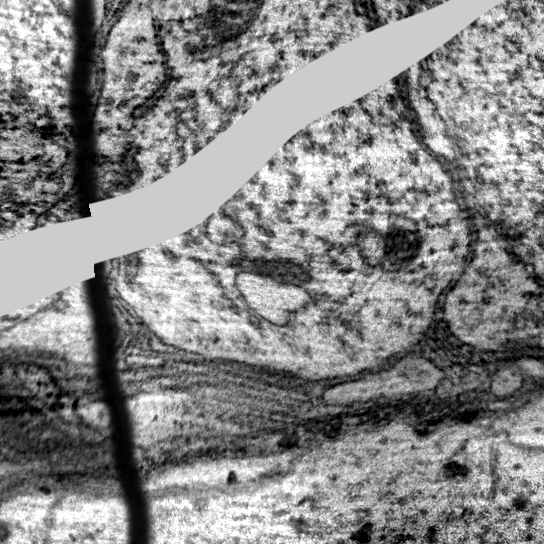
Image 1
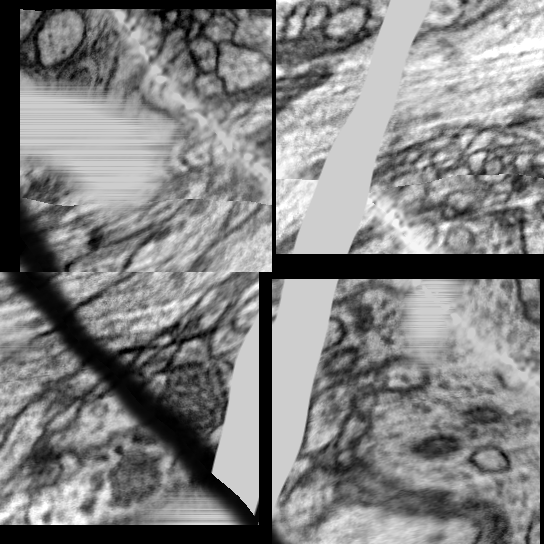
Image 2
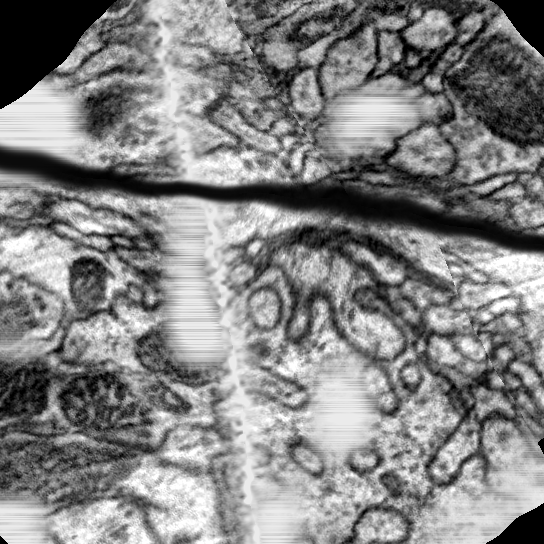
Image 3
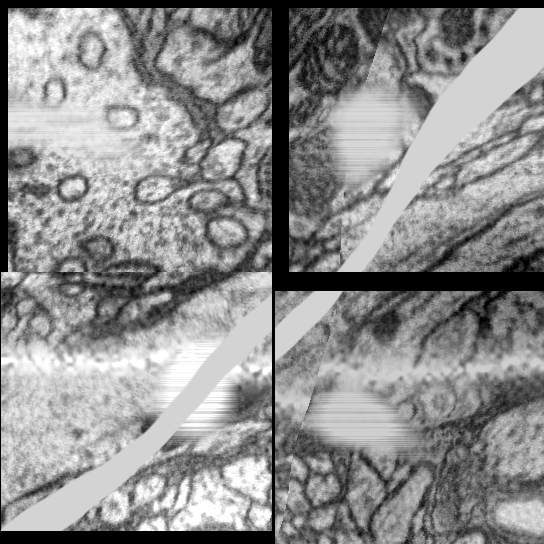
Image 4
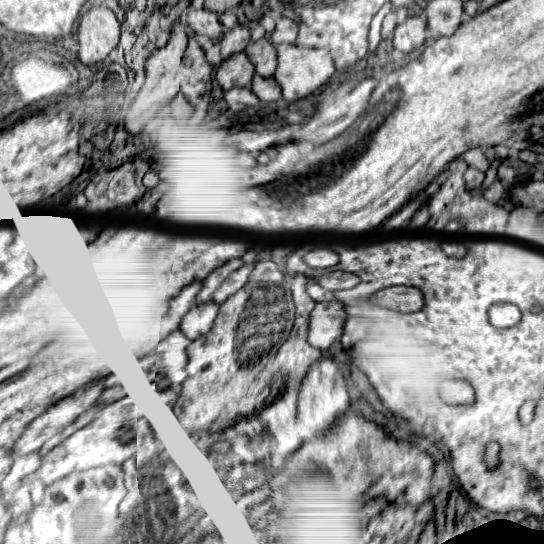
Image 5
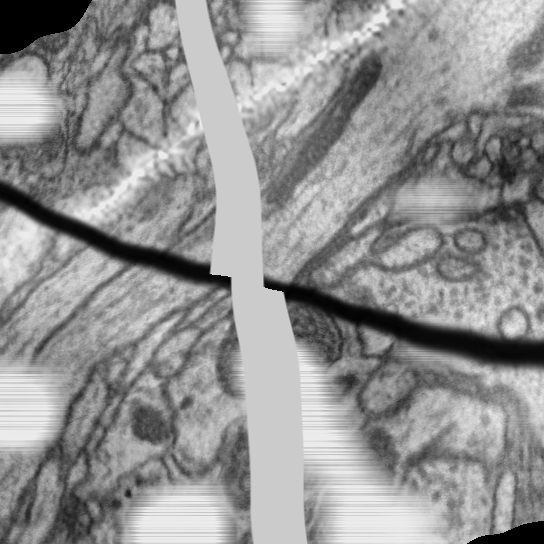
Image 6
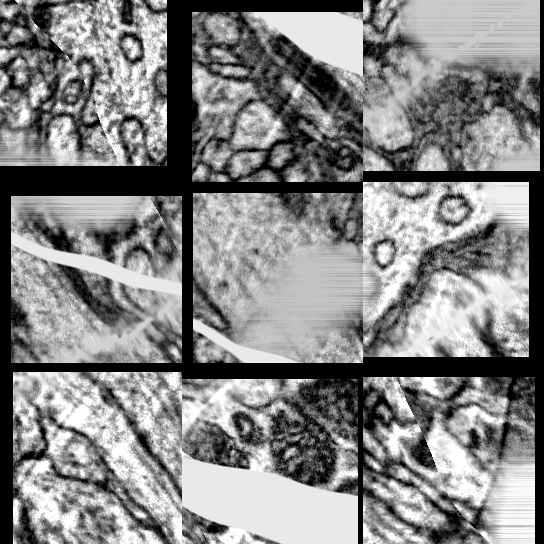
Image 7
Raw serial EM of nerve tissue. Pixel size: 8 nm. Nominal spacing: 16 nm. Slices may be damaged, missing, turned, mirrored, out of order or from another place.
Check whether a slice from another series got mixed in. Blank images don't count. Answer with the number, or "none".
1

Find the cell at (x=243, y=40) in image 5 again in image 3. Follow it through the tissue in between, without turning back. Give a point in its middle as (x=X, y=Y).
(x=390, y=85)

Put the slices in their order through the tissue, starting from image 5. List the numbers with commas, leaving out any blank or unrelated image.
5, 4, 6, 2, 7, 3

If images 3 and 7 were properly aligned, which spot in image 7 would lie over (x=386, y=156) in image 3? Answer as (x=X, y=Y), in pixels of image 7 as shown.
(x=288, y=140)

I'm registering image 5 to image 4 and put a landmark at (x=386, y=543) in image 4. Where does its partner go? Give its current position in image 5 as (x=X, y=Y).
(x=168, y=60)

